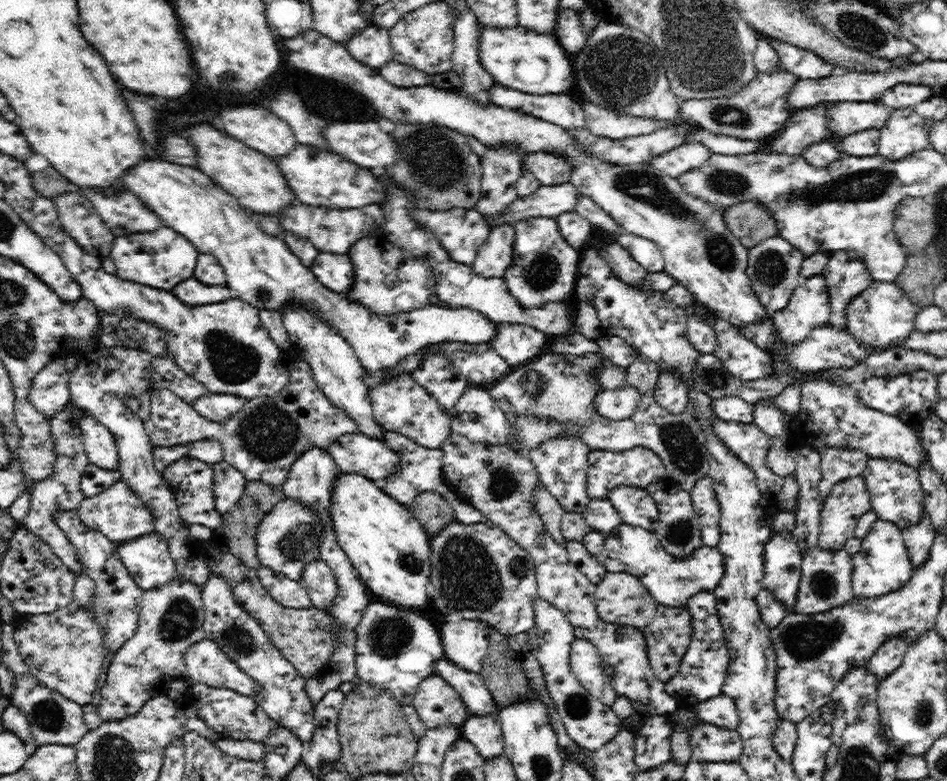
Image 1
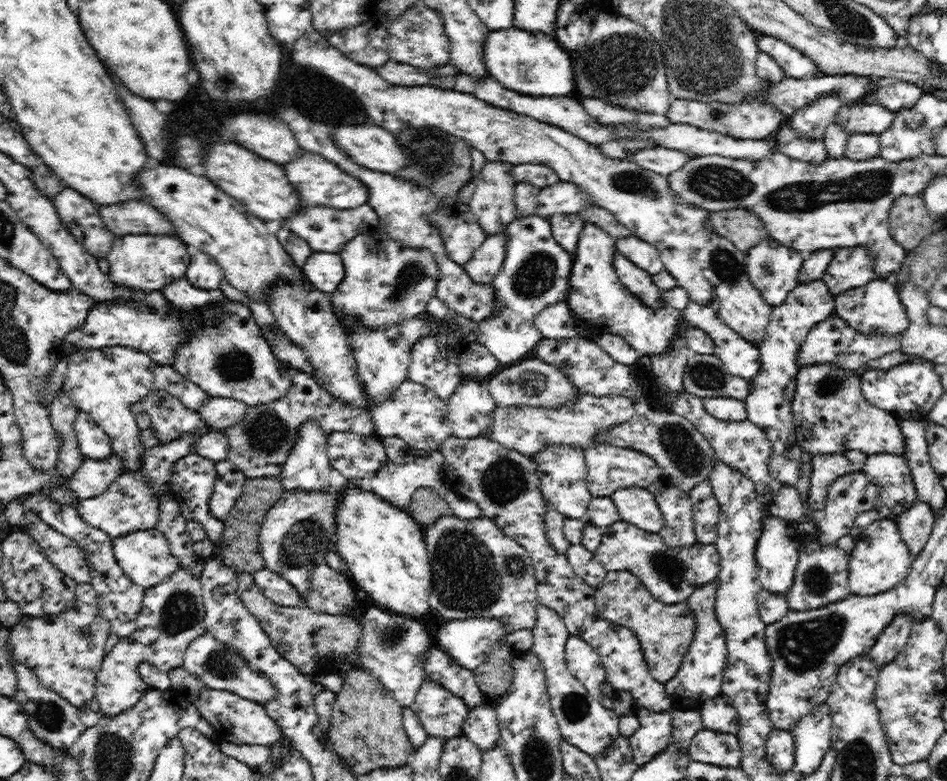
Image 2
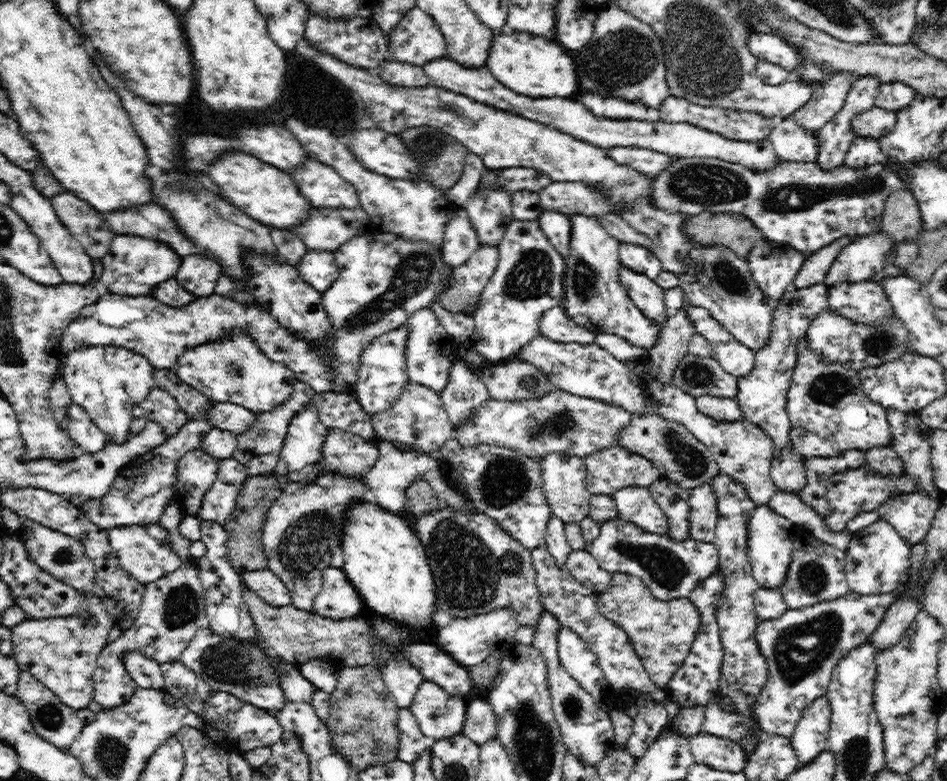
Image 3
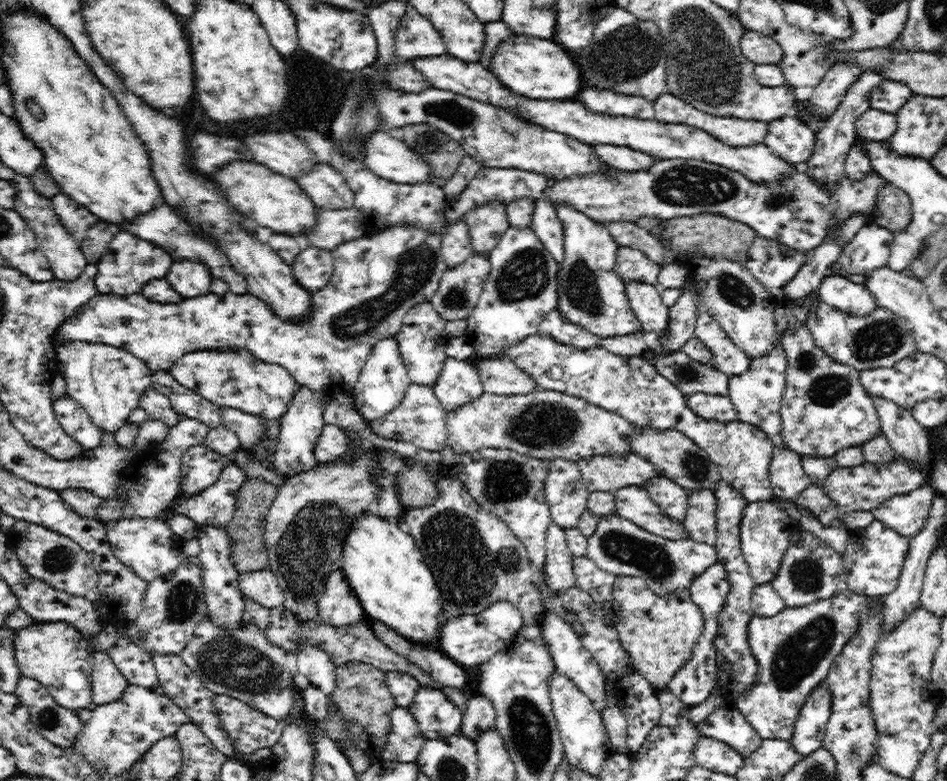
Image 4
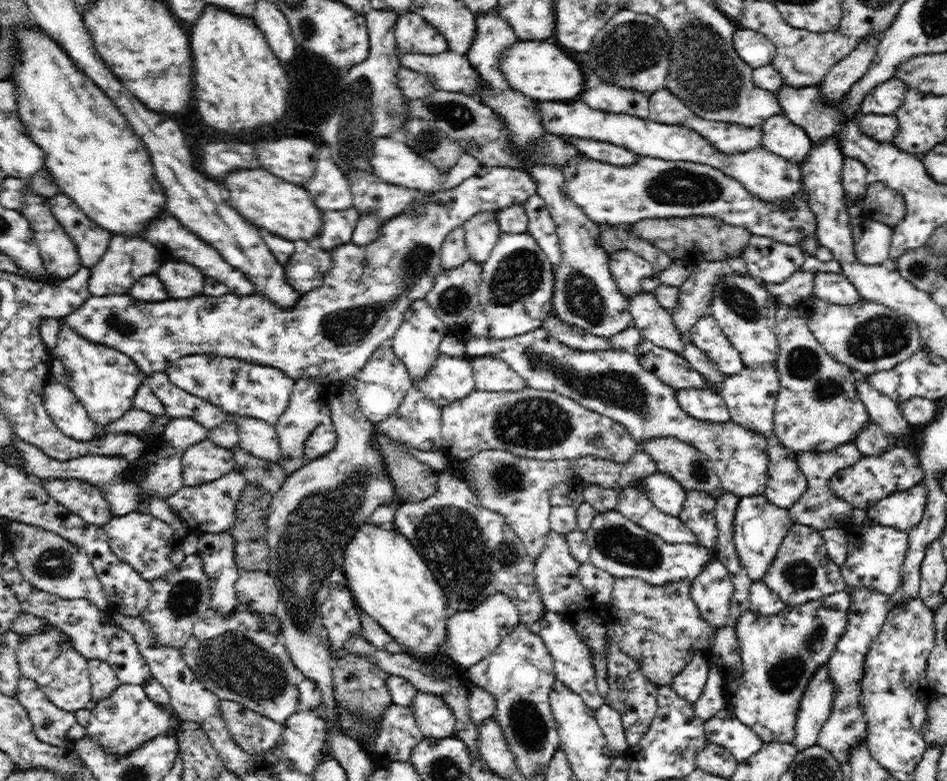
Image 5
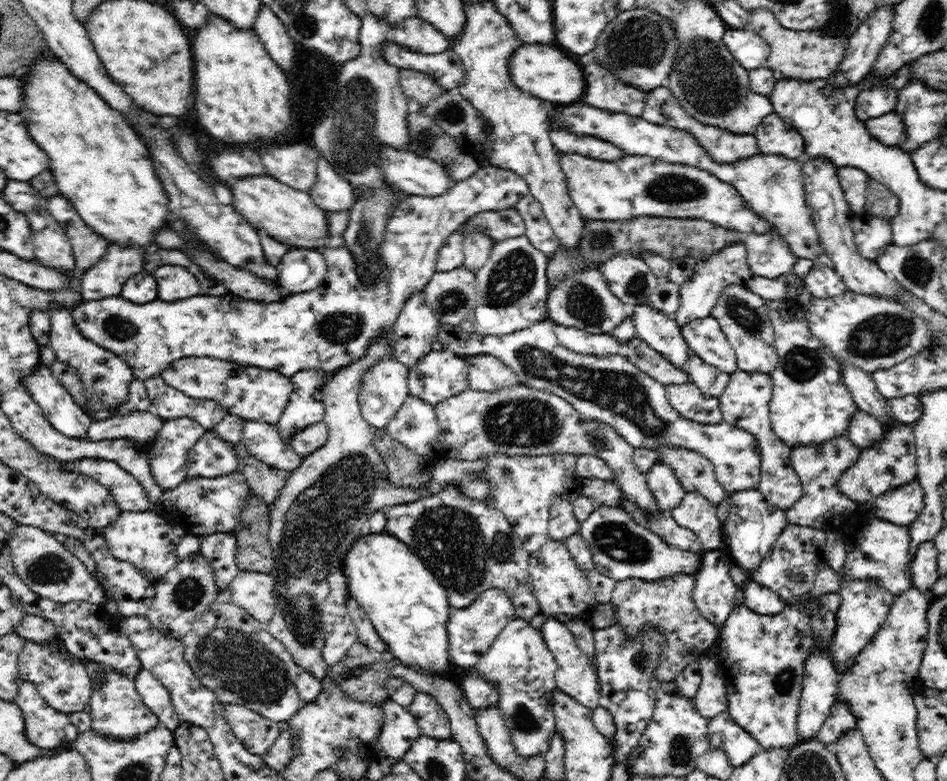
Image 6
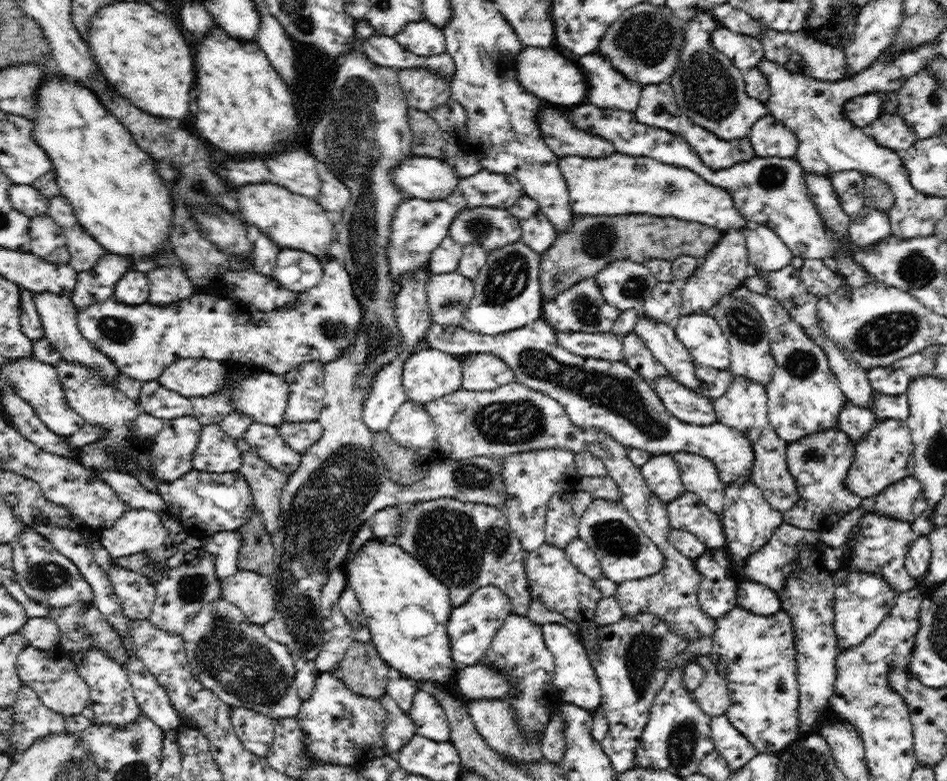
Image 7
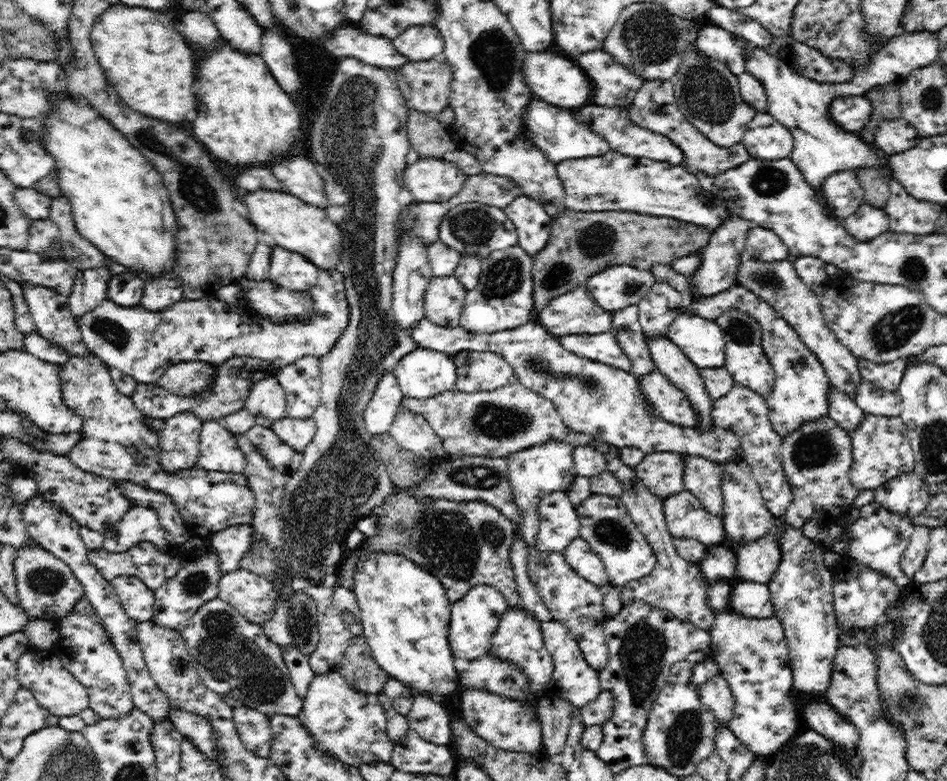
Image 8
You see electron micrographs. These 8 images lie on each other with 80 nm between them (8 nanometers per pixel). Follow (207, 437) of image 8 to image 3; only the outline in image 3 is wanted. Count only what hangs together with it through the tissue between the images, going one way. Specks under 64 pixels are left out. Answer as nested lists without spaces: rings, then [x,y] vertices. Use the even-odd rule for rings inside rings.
[[[201,449],[187,452],[177,464],[177,492],[173,502],[185,515],[195,516],[203,494],[214,484],[218,474],[219,460],[216,457]]]

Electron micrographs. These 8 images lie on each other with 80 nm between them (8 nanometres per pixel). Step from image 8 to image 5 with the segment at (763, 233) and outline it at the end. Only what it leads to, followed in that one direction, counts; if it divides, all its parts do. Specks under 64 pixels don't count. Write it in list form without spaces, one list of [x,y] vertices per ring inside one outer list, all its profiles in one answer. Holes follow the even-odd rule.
[[[756,235],[750,237],[742,255],[750,276],[761,282],[776,284],[800,270],[807,257],[796,245]]]

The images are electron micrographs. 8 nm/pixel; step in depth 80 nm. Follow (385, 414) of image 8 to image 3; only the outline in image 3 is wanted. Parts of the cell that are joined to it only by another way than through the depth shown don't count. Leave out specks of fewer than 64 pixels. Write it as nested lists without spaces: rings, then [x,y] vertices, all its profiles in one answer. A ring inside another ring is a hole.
[[[402,326],[381,335],[362,350],[361,366],[357,375],[359,378],[353,387],[353,395],[366,414],[372,416],[392,408],[392,404],[400,398],[404,386],[409,383],[405,356],[406,342],[408,329]]]

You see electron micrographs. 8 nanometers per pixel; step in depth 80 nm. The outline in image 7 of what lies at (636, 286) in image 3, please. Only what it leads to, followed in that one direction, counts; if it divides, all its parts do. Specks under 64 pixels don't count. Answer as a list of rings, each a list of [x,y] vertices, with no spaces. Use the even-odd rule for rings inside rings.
[[[640,315],[634,333],[645,343],[654,359],[666,368],[675,382],[684,385],[692,392],[700,394],[700,385],[695,374],[692,356],[674,335],[675,324],[658,323]]]

